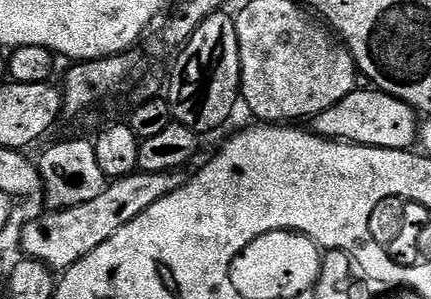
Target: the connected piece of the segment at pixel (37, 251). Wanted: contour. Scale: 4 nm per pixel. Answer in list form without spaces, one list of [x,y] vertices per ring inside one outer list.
[[[181,169],[174,171],[136,170],[131,175],[106,182],[103,190],[89,201],[69,207],[45,209],[42,215],[29,219],[21,227],[21,247],[26,256],[42,259],[54,269],[64,269],[77,263],[91,249],[111,238],[125,223],[130,223],[164,195],[170,195],[187,178]]]

